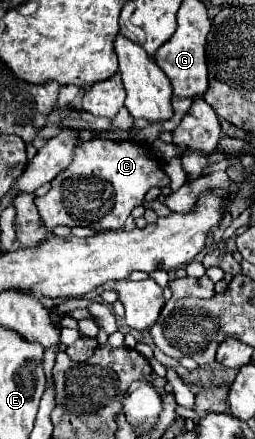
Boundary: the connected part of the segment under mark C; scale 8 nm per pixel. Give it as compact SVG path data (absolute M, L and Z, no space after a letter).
M89 139L75 149L73 163L67 171L59 173L51 181L51 189L43 197L35 197L39 217L53 233L55 227L93 227L97 231L123 229L125 219L133 207L143 203L145 193L151 187L167 187L169 175L161 169L161 163L149 157L149 147L137 141L103 141Z

